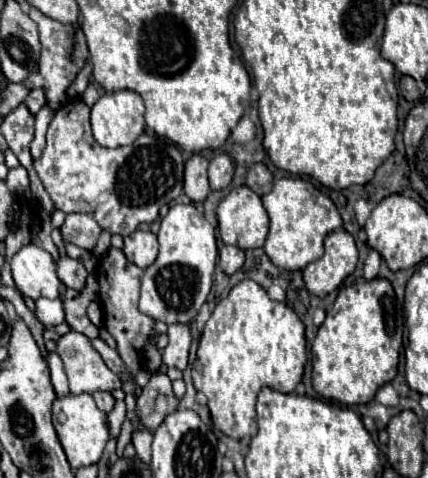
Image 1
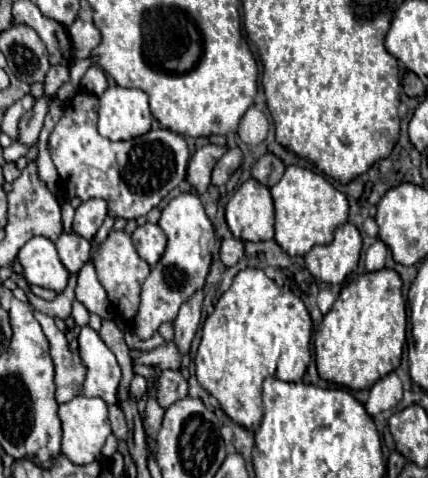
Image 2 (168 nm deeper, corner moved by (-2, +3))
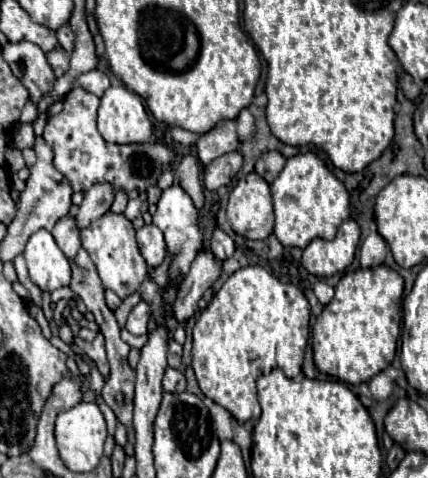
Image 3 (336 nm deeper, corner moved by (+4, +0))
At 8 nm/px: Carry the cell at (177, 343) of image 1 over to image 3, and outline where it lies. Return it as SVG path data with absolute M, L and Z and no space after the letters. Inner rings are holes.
M199 251L191 263L191 271L185 277L185 287L181 287L181 299L177 299L177 321L195 315L197 301L219 279L219 275L221 261L211 251Z

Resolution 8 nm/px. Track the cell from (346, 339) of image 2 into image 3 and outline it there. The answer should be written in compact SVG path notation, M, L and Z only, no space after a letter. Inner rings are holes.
M385 265L345 273L335 285L335 297L325 305L311 331L317 369L349 385L365 383L381 373L395 357L401 295L403 277Z

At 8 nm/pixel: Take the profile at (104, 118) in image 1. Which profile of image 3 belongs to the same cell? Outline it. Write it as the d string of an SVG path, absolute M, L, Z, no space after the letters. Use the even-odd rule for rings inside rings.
M111 85L99 105L99 133L107 143L147 143L153 123L139 95L125 85Z

